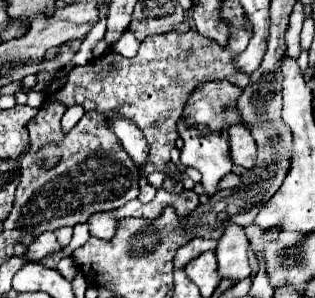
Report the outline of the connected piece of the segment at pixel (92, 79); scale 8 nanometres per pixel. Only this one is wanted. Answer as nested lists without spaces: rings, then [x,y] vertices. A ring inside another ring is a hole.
[[[174,29],[174,31],[166,32],[166,34],[146,36],[142,40],[140,50],[138,50],[138,54],[134,58],[126,58],[122,54],[108,52],[102,58],[88,62],[86,66],[78,66],[76,72],[68,74],[66,84],[58,92],[48,96],[48,104],[50,102],[60,102],[66,108],[70,108],[74,104],[80,104],[86,112],[90,112],[90,110],[100,112],[108,122],[112,122],[114,114],[132,120],[142,130],[144,138],[148,140],[148,160],[146,160],[144,166],[140,166],[140,176],[148,176],[148,174],[152,174],[156,170],[164,170],[164,164],[170,160],[170,150],[174,148],[174,142],[178,138],[176,124],[178,124],[182,106],[188,100],[188,94],[200,82],[206,82],[206,80],[230,80],[232,84],[236,84],[240,88],[244,88],[250,82],[250,74],[238,70],[236,66],[232,68],[232,66],[234,66],[234,60],[230,60],[230,56],[228,56],[228,46],[218,46],[216,42],[210,42],[210,44],[202,46],[202,52],[196,52],[196,42],[188,42],[188,34],[180,36],[180,33]]]

